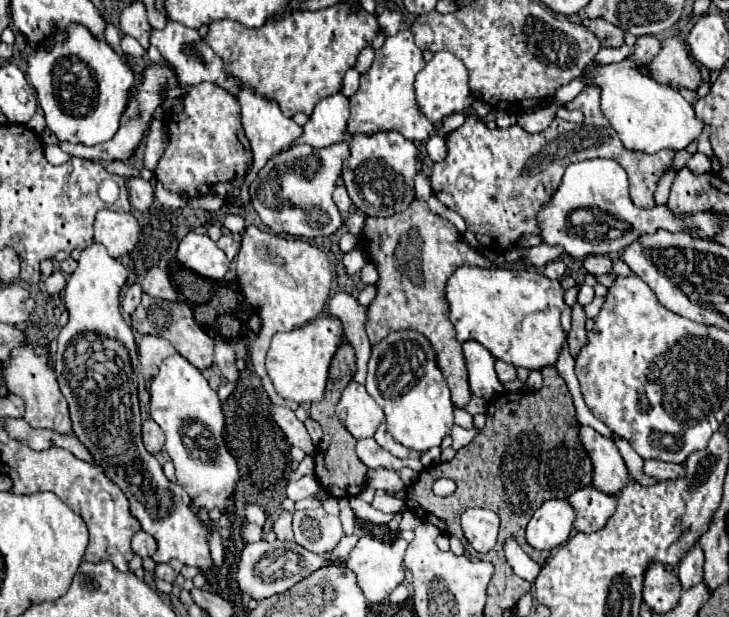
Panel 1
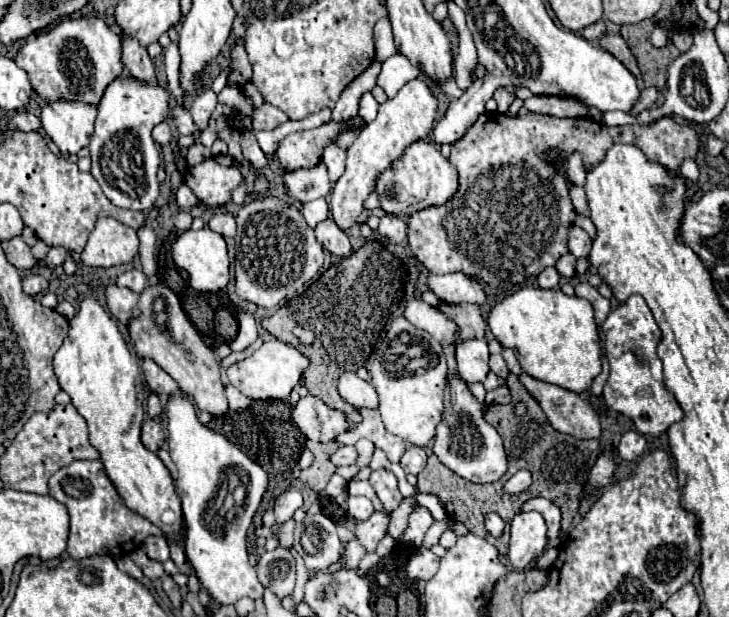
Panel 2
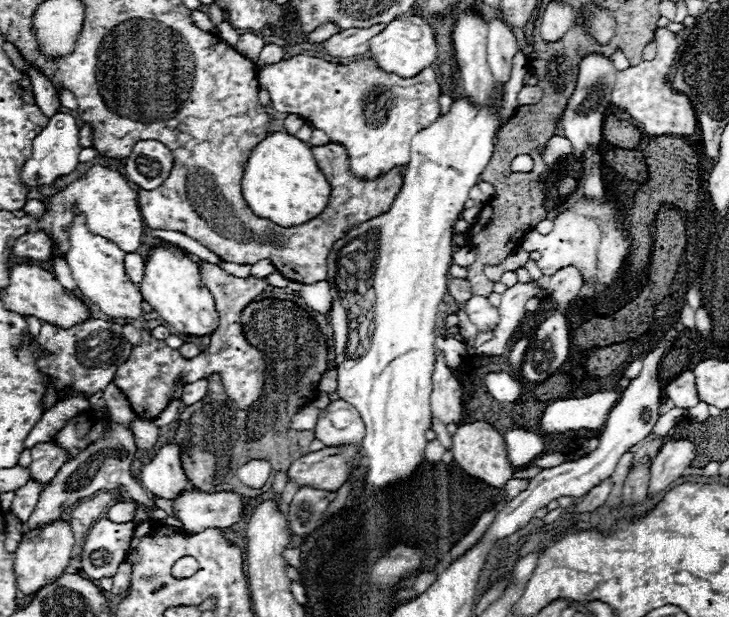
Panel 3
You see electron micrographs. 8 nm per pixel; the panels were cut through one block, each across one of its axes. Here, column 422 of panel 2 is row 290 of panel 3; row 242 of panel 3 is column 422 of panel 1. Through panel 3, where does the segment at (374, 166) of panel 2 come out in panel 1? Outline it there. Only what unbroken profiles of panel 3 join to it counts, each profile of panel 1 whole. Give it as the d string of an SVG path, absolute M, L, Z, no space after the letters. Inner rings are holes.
M436 52L434 58L426 64L426 68L416 74L414 88L416 88L418 110L434 124L438 124L450 114L464 112L466 108L472 106L472 100L474 100L468 88L468 70L464 68L460 58L452 56L452 52Z

